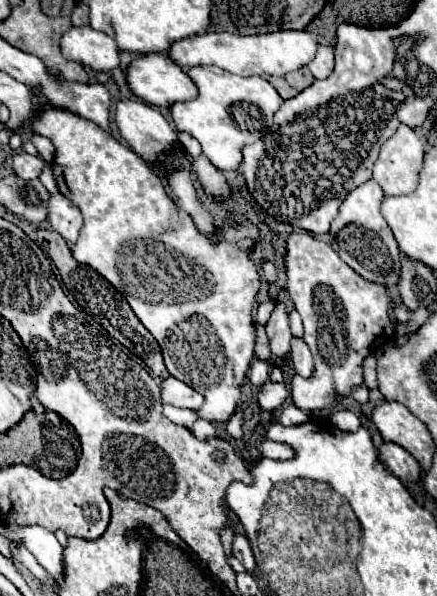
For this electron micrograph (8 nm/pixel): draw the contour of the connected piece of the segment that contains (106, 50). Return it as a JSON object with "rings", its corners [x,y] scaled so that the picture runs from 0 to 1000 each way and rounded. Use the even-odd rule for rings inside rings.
{"rings":[[[167,44],[140,60],[140,91],[153,101],[245,121],[272,111],[272,87],[254,60],[217,54],[208,44]]]}

